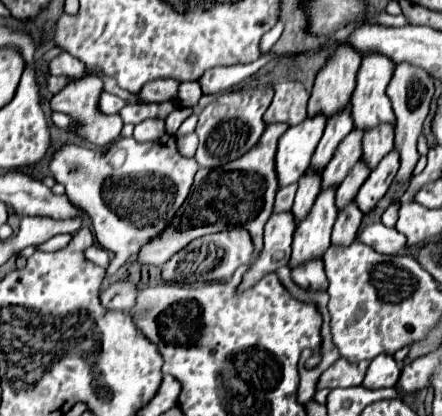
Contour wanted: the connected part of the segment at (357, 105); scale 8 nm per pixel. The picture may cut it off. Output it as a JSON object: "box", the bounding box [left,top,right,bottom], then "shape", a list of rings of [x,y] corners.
{"box":[352,53,396,129],"shape":[[[366,53],[362,55],[362,65],[358,69],[356,77],[356,89],[352,93],[352,119],[354,125],[360,129],[371,129],[380,123],[396,123],[394,111],[388,95],[386,95],[386,83],[390,81],[390,71],[394,71],[394,61],[390,61],[386,55],[380,53]]]}

